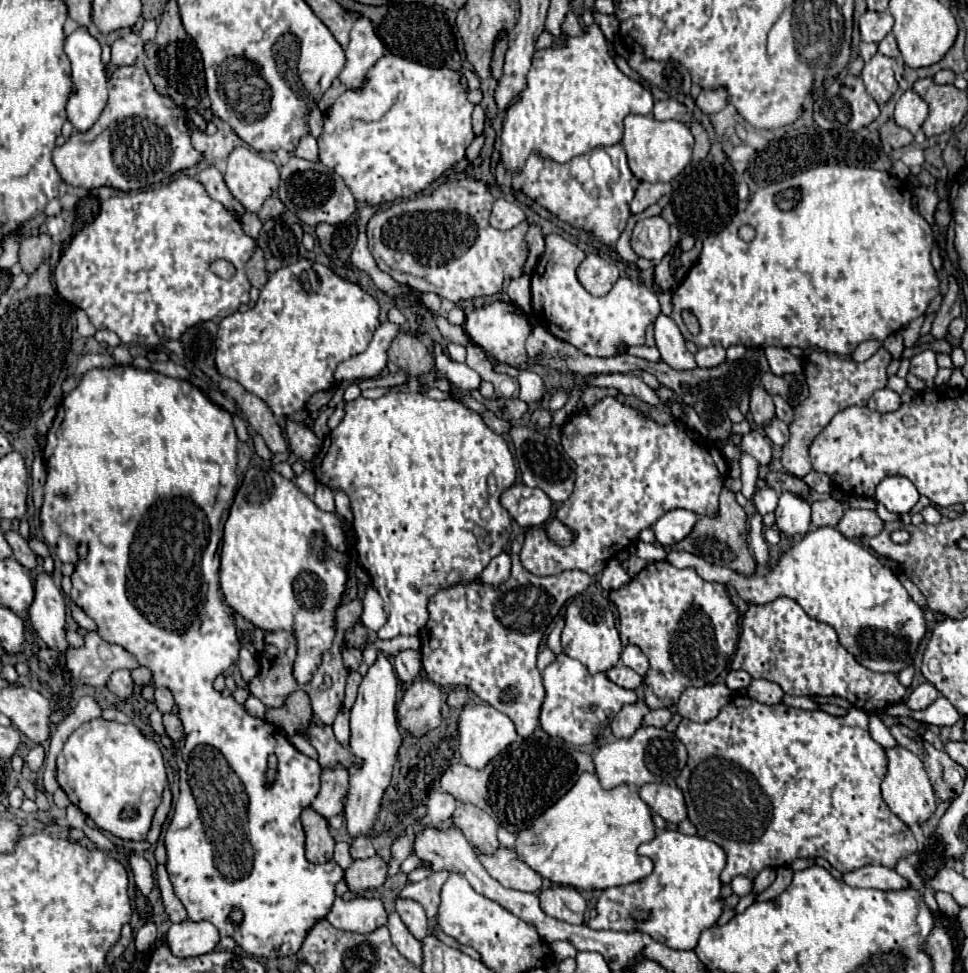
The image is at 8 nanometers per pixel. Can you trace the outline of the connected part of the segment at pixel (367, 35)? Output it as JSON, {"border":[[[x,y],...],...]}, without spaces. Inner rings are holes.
{"border":[[[359,18],[351,30],[349,46],[345,48],[347,64],[339,74],[341,84],[347,90],[357,90],[365,82],[369,68],[383,56],[385,46],[375,34],[375,28],[369,18]]]}

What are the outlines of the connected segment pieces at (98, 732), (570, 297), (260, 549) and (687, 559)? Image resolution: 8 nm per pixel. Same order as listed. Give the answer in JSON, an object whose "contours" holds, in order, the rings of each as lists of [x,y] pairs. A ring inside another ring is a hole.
{"contours":[[[[93,718],[81,724],[65,742],[59,758],[57,758],[57,778],[61,788],[67,792],[69,800],[81,808],[85,816],[89,816],[101,830],[111,832],[123,840],[145,840],[151,828],[153,814],[161,804],[161,796],[167,784],[165,764],[161,750],[155,740],[143,736],[143,732],[135,724],[119,724],[107,722],[103,718]]],[[[559,234],[545,236],[545,252],[533,274],[531,292],[533,308],[543,316],[547,330],[589,356],[615,356],[623,352],[627,344],[645,344],[647,324],[661,314],[655,292],[641,284],[633,284],[629,278],[619,278],[607,296],[591,296],[575,276],[583,254],[579,246]]],[[[257,466],[245,472],[243,484],[237,490],[225,522],[221,544],[221,592],[225,602],[253,626],[265,632],[287,630],[295,636],[297,658],[293,664],[293,678],[299,684],[311,680],[321,664],[323,652],[333,644],[335,610],[347,590],[347,564],[347,542],[337,514],[317,508],[293,480],[283,478],[275,470],[263,470]]],[[[831,526],[813,528],[811,532],[807,532],[803,536],[803,540],[795,542],[781,556],[779,564],[767,576],[745,578],[745,582],[741,582],[741,578],[725,578],[725,568],[709,564],[709,562],[701,560],[699,556],[693,556],[691,552],[675,552],[673,550],[667,554],[667,562],[671,562],[677,568],[693,566],[703,580],[733,586],[737,590],[737,594],[749,605],[764,605],[779,596],[793,598],[807,612],[807,616],[833,626],[837,630],[837,636],[839,636],[839,642],[843,644],[843,648],[847,648],[861,666],[865,666],[873,672],[899,674],[903,668],[913,664],[915,652],[927,632],[923,608],[913,602],[913,598],[907,594],[907,590],[903,588],[903,584],[899,582],[895,572],[889,570],[887,566],[883,566],[883,562],[877,556],[873,556],[873,552],[869,552],[865,546],[861,546],[859,542],[847,540],[837,528],[831,528]]]]}

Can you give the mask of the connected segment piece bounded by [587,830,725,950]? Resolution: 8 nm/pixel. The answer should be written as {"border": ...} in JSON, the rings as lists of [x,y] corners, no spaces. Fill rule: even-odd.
{"border":[[[663,830],[651,842],[641,844],[637,854],[653,860],[653,872],[633,884],[603,890],[597,902],[597,918],[589,920],[587,926],[595,930],[639,930],[673,950],[693,950],[697,936],[701,936],[705,928],[711,928],[723,912],[719,880],[725,868],[723,848],[699,836]],[[633,910],[645,910],[649,918],[637,920],[631,916]]]}

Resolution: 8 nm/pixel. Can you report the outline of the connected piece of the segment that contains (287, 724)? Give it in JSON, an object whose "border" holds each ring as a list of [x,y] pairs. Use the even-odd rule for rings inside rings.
{"border":[[[301,690],[293,692],[287,698],[287,704],[283,708],[269,708],[265,720],[271,722],[271,724],[275,724],[277,728],[281,728],[287,736],[305,734],[305,730],[313,722],[311,700]]]}

